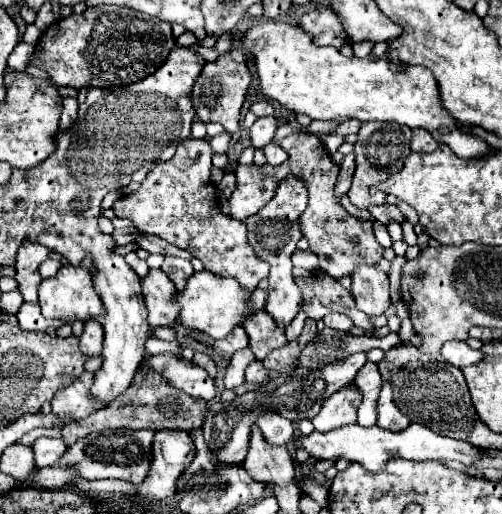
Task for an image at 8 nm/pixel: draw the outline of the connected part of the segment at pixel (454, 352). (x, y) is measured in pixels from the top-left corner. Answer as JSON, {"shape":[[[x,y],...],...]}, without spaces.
{"shape":[[[450,340],[442,346],[440,350],[442,358],[448,362],[448,364],[454,364],[458,368],[464,368],[464,366],[470,366],[470,364],[476,364],[478,360],[484,358],[484,354],[480,350],[472,350],[466,342],[460,342],[460,340]]]}

